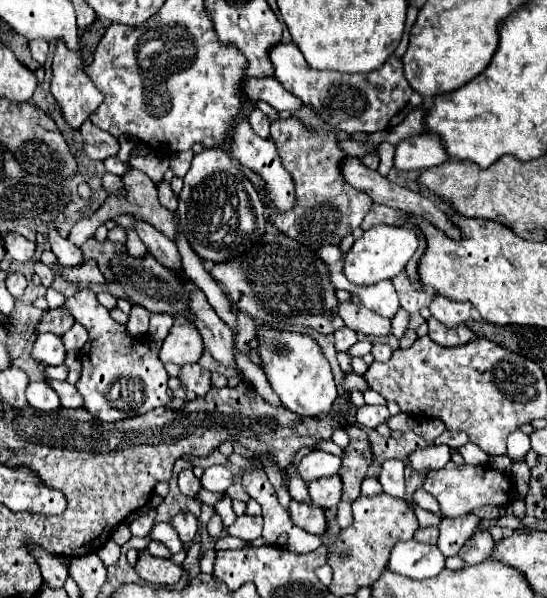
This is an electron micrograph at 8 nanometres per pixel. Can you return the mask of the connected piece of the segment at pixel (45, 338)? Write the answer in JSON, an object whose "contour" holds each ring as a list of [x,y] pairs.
{"contour":[[[42,333],[36,337],[30,357],[38,361],[40,365],[62,365],[64,363],[64,345],[62,337],[56,337],[52,333]]]}

